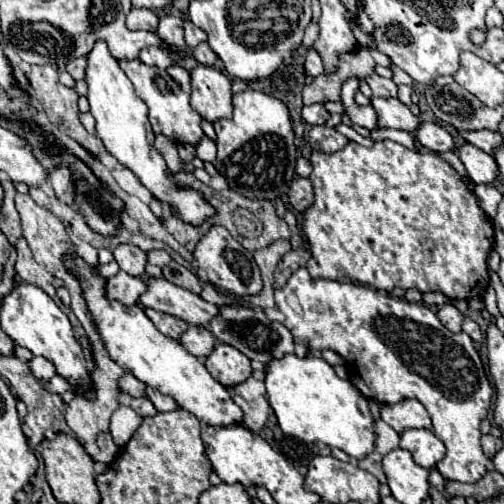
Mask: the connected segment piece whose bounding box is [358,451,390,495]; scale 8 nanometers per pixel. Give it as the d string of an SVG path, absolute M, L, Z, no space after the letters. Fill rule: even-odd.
M374 451L374 453L368 455L368 457L364 457L358 465L378 477L378 481L380 481L380 493L382 493L382 495L390 495L388 483L386 483L386 475L384 475L384 471L382 471L382 455L380 455L378 451Z

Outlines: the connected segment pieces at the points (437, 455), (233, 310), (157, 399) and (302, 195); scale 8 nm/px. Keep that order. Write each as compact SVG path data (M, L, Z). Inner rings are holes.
M406 429L402 433L400 447L410 451L414 461L424 469L436 467L446 453L444 443L430 429Z
M220 307L220 315L214 317L208 323L208 329L222 343L228 343L228 345L236 347L246 357L250 357L254 361L260 361L264 365L268 365L272 359L282 359L284 355L294 353L292 333L282 323L266 319L266 315L258 307L256 309L250 309L250 307Z
M148 387L148 389L146 389L146 393L148 393L148 399L154 403L154 407L156 407L158 411L176 411L176 409L180 409L180 407L178 407L178 403L176 403L172 397L168 397L168 395L160 393L158 389Z
M294 179L290 187L290 205L304 213L310 205L314 203L314 193L312 193L312 183L308 179Z

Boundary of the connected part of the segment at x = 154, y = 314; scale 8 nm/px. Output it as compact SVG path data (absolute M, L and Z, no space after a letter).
M146 309L146 315L150 317L150 321L156 325L156 329L160 333L164 333L166 337L172 337L172 339L180 339L180 335L188 329L188 325L172 315L164 315L164 313L158 313L158 311L152 311L152 309Z

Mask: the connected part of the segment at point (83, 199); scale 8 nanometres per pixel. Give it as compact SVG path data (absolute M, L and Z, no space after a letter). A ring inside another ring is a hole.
M84 177L76 179L74 183L74 201L72 207L84 217L86 225L100 233L102 237L118 235L122 223L120 215L124 211L124 201L116 197L104 181L100 185L88 183Z

